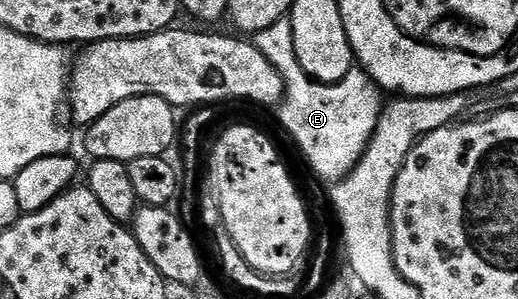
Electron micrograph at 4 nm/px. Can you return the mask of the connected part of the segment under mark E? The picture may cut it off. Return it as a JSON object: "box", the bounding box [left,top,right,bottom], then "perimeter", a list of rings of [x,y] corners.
{"box":[254,17,386,183],"perimeter":[[[288,17],[278,19],[278,23],[266,27],[266,31],[255,34],[254,44],[284,80],[284,99],[278,106],[278,112],[285,131],[296,140],[309,167],[322,180],[327,183],[340,181],[362,159],[378,127],[380,112],[386,104],[380,86],[374,84],[365,69],[359,67],[353,67],[344,81],[333,85],[314,81],[306,71],[302,71],[294,55],[292,22]]]}

